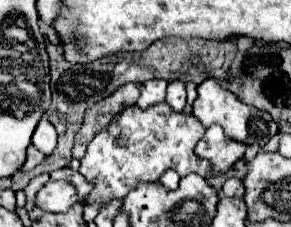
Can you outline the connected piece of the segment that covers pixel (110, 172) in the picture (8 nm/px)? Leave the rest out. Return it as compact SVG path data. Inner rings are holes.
M166 103L146 111L136 105L120 111L114 115L110 125L88 143L86 155L82 157L78 171L88 183L94 183L94 189L84 199L84 205L96 203L102 209L114 199L124 199L136 183L158 181L166 169L174 169L180 177L186 177L188 173L208 177L212 173L212 165L194 153L194 147L202 135L204 127L194 115L174 113Z

